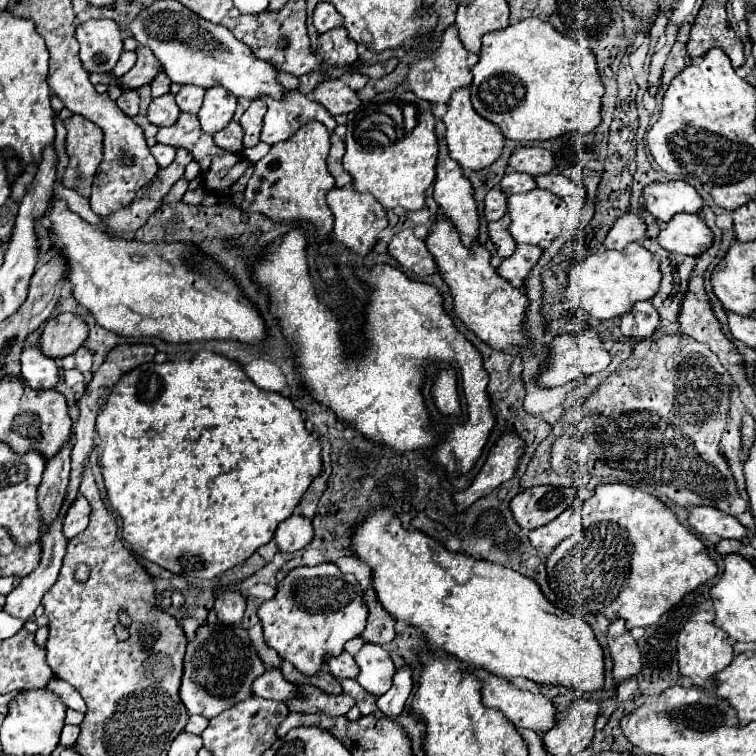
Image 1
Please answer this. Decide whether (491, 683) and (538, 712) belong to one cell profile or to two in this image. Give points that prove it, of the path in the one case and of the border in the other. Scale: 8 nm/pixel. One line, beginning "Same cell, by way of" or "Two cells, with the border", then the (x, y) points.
Same cell, by way of (514, 700)

